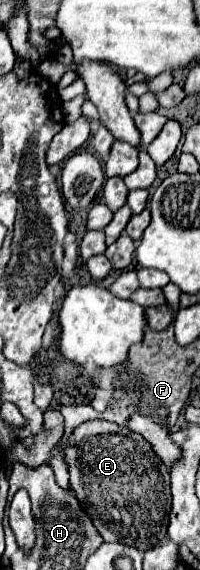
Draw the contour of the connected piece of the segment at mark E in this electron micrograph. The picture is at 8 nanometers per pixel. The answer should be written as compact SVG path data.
M85 421L75 427L61 449L69 469L69 487L105 543L117 541L147 551L167 537L171 511L169 469L141 435L117 423Z

